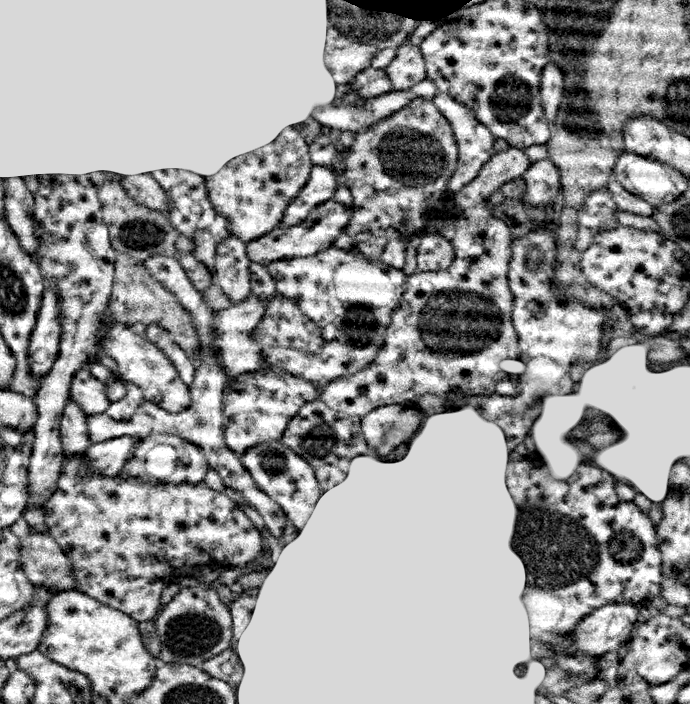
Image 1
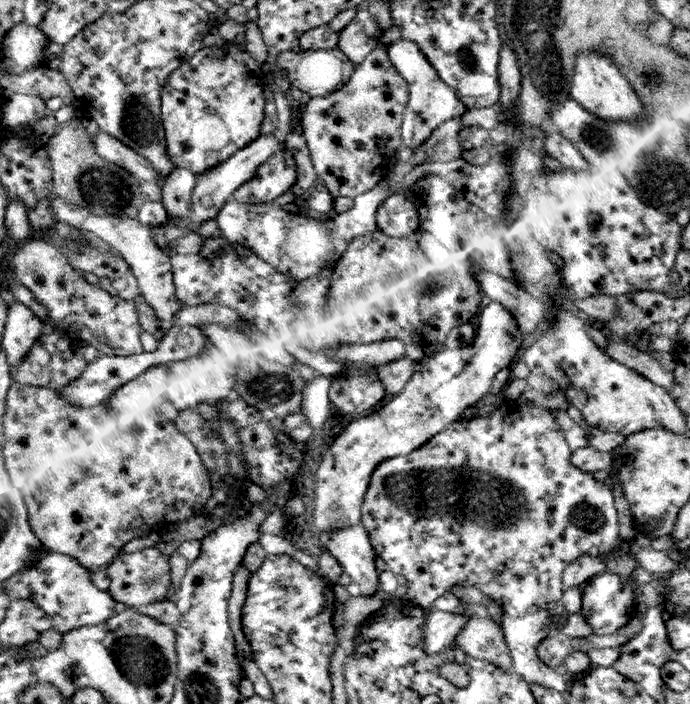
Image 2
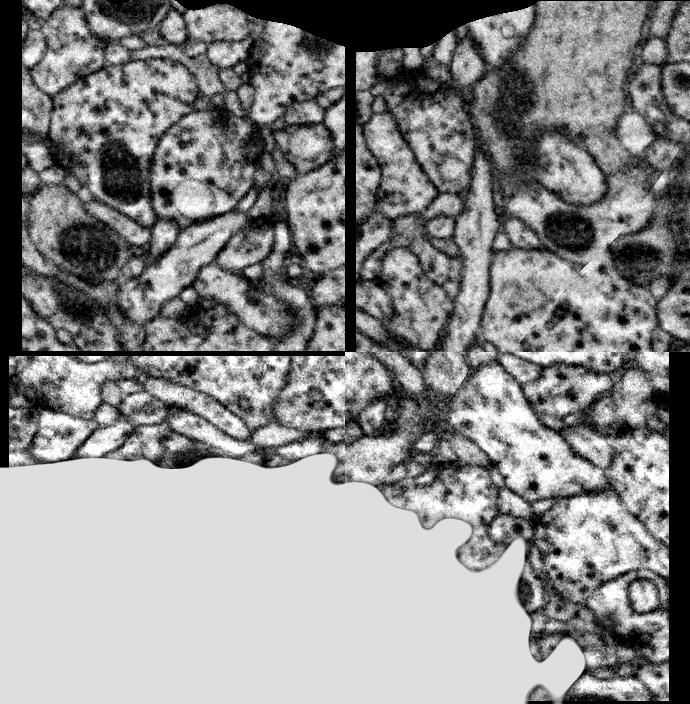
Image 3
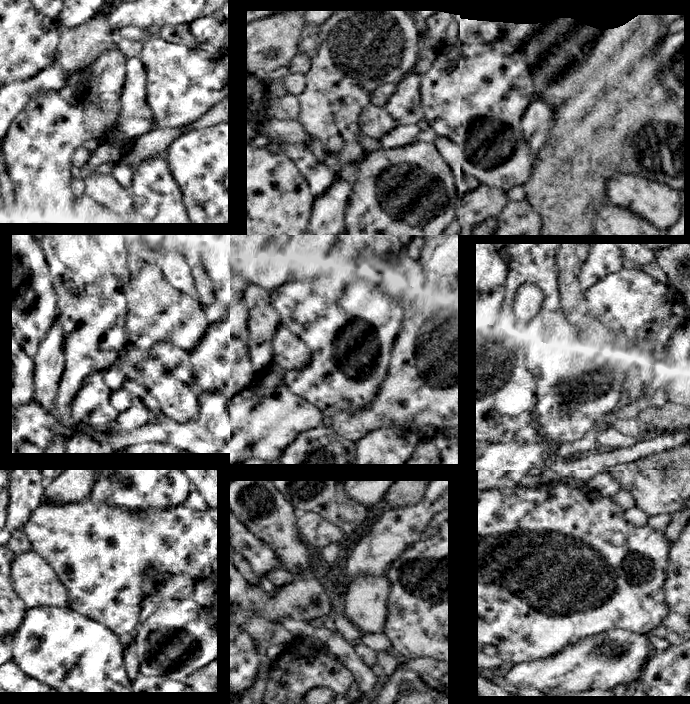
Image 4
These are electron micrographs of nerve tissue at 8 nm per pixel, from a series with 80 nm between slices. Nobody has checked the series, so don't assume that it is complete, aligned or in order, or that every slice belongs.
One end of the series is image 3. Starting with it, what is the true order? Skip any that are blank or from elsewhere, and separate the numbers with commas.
3, 2, 1, 4

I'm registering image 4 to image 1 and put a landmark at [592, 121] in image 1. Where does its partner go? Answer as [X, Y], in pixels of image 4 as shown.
[567, 167]

